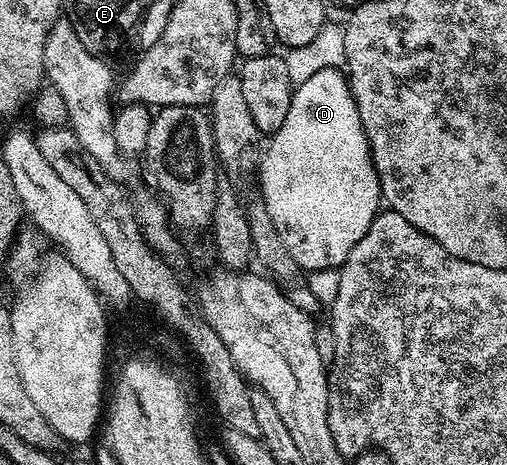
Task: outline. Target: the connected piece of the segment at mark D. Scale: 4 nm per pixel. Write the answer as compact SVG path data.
M327 68L326 70L318 70L318 74L314 74L314 78L308 78L306 82L295 85L292 101L290 102L290 111L286 114L286 122L282 122L282 126L276 132L271 133L269 140L272 141L269 142L268 149L264 152L264 161L260 164L261 194L259 195L262 197L270 217L274 220L278 237L286 244L286 249L290 252L290 258L294 258L298 268L305 273L326 270L327 268L339 269L340 265L346 262L350 250L354 250L354 246L358 246L358 242L362 242L366 230L370 230L374 218L382 208L380 179L376 173L376 168L372 165L368 139L364 133L362 122L358 118L358 106L354 102L352 91L348 88L347 75L336 68Z

